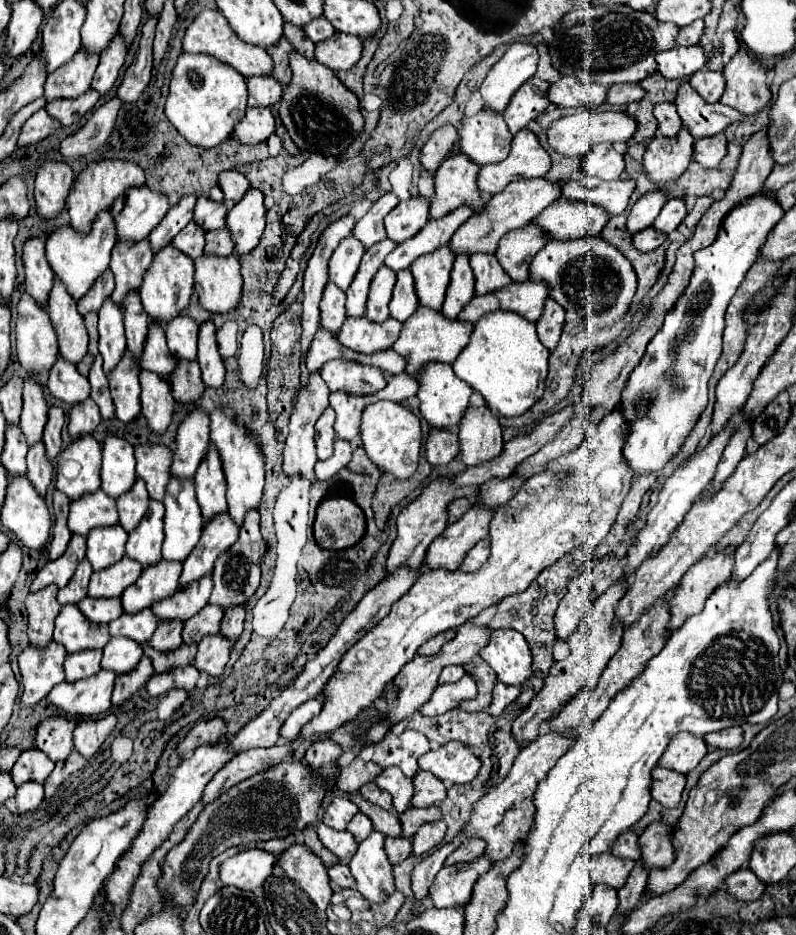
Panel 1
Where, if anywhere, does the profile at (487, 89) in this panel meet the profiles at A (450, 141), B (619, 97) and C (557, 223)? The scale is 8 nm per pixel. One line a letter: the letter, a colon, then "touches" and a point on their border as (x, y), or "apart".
A: apart
B: apart
C: apart

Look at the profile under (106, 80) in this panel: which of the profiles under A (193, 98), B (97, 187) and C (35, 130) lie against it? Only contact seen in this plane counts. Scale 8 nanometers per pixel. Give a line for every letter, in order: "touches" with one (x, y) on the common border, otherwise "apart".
A: apart
B: apart
C: apart

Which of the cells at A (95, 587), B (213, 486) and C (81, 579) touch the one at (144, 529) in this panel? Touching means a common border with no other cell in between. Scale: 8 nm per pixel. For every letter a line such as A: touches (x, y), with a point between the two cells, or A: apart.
A: touches (135, 560)
B: apart
C: apart

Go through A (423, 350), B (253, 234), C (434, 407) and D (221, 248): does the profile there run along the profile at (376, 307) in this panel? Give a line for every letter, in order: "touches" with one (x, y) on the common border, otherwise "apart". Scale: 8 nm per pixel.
A: apart
B: apart
C: apart
D: apart

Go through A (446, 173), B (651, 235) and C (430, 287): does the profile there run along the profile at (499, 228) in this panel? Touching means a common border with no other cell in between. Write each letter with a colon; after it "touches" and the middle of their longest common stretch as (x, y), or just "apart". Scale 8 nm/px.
A: touches (482, 207)
B: apart
C: touches (451, 250)

